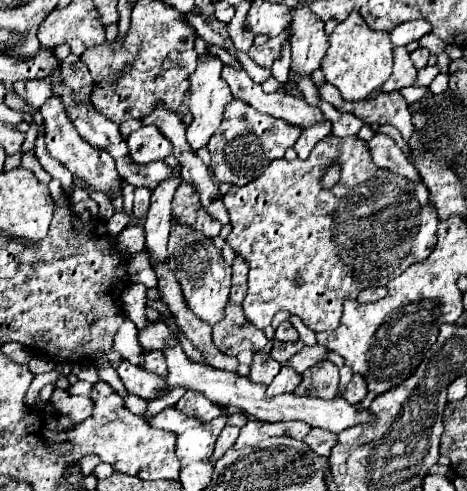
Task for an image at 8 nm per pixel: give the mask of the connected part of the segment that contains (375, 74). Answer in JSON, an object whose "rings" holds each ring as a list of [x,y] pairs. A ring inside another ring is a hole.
{"rings":[[[352,12],[328,36],[330,48],[322,60],[322,72],[328,84],[336,86],[346,102],[364,100],[372,90],[380,88],[392,74],[392,42],[388,32],[370,30],[358,12]]]}

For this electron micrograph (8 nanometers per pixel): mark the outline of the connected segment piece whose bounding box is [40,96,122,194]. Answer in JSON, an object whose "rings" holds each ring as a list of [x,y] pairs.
{"rings":[[[50,96],[42,108],[40,108],[40,114],[44,118],[44,124],[46,124],[46,146],[48,146],[48,152],[52,158],[60,160],[74,176],[82,178],[90,188],[98,190],[98,192],[104,192],[108,194],[110,190],[114,188],[120,188],[120,176],[116,172],[116,166],[114,166],[114,160],[108,152],[104,152],[102,148],[92,148],[90,144],[86,144],[86,140],[76,132],[76,128],[72,126],[72,122],[68,120],[68,114],[64,110],[64,104],[58,96]]]}

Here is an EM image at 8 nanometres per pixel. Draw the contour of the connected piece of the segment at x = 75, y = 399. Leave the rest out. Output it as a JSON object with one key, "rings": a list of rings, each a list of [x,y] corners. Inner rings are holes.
{"rings":[[[54,388],[52,396],[50,396],[50,404],[54,404],[54,408],[60,414],[70,416],[76,422],[82,422],[84,416],[88,416],[88,412],[92,412],[92,400],[88,396],[72,396],[60,388]]]}

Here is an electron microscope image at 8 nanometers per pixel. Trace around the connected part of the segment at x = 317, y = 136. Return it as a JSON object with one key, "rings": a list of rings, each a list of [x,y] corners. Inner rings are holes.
{"rings":[[[328,120],[320,122],[320,124],[316,124],[316,126],[308,128],[308,130],[304,130],[302,136],[298,138],[296,146],[294,146],[294,150],[298,152],[298,158],[300,158],[300,160],[306,160],[306,158],[310,156],[312,148],[314,148],[322,138],[326,138],[330,132],[332,132],[332,124],[330,124]]]}

